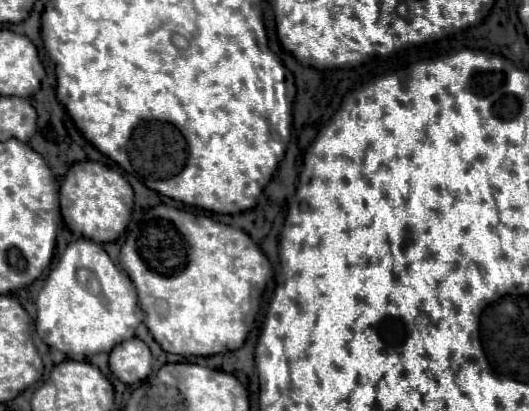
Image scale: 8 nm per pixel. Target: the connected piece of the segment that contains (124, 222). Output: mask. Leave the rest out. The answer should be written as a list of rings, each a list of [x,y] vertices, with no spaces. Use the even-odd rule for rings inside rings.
[[[76,162],[64,176],[60,186],[60,208],[66,226],[72,232],[82,234],[94,242],[114,242],[128,226],[131,218],[134,194],[132,186],[122,174],[108,168],[102,162]]]

